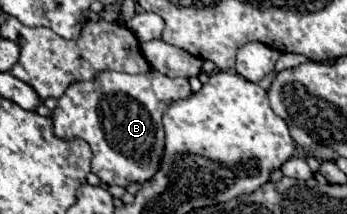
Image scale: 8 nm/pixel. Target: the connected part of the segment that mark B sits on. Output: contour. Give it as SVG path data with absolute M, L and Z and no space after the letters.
M150 70L146 74L120 74L120 72L100 72L92 82L74 82L68 86L62 98L58 98L58 106L54 108L54 134L72 140L72 138L84 138L94 152L92 158L92 172L98 174L98 178L104 184L118 184L128 186L132 182L148 182L156 174L156 168L160 168L160 160L164 154L164 124L162 116L168 108L168 104L176 100L186 100L192 96L192 88L188 78L168 78L162 72Z

